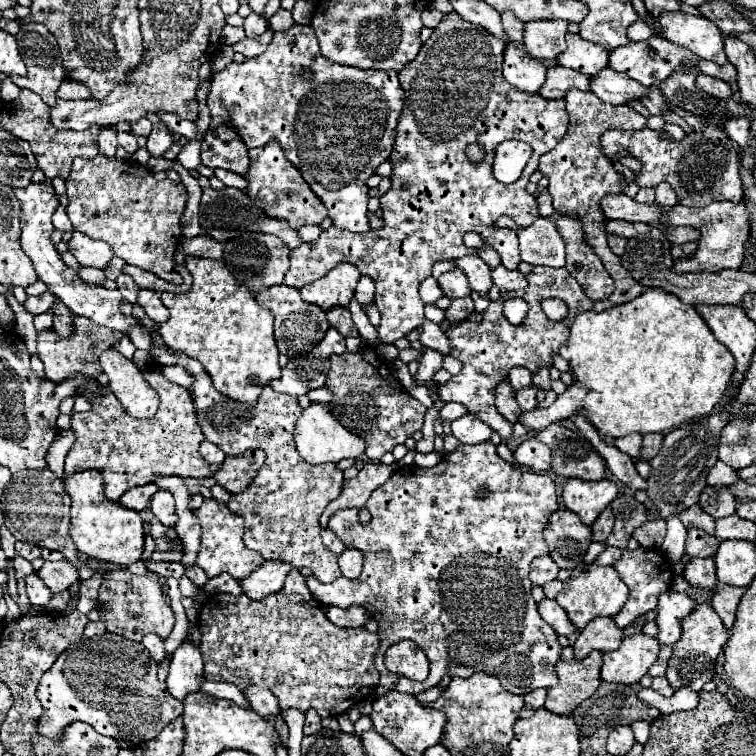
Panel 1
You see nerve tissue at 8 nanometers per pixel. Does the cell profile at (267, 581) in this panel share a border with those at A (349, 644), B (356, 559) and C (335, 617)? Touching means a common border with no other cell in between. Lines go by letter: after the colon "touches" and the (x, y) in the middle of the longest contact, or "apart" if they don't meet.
A: touches (281, 588)
B: apart
C: apart

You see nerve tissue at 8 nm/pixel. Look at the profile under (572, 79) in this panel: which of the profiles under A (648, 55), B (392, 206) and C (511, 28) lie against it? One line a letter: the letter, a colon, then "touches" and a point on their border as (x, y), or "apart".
A: apart
B: touches (548, 99)
C: apart

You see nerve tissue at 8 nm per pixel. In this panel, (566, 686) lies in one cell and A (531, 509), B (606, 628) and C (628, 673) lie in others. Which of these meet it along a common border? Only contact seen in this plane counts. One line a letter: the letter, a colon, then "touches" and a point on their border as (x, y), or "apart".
A: touches (556, 674)
B: touches (588, 655)
C: touches (601, 667)

